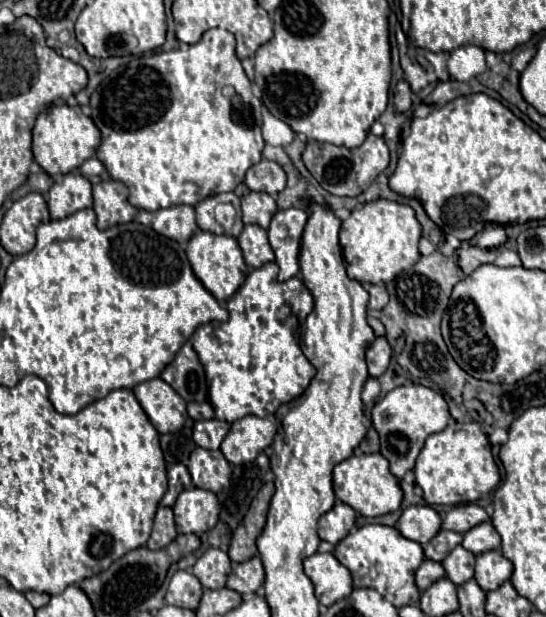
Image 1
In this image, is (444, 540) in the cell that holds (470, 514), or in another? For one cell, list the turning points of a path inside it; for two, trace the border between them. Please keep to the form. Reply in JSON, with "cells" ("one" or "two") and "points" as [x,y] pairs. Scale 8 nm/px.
{"cells":"two","points":[[442,528],[463,534]]}

